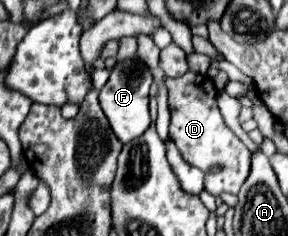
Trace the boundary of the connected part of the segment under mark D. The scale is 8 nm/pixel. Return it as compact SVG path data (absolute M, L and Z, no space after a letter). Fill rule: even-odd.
M187 72L179 78L165 78L165 86L169 92L169 138L177 144L181 156L191 164L207 172L205 190L213 196L223 192L237 194L245 176L251 168L251 152L247 146L227 128L223 116L217 106L217 88L209 76ZM219 164L223 170L219 174L209 174L209 168Z

